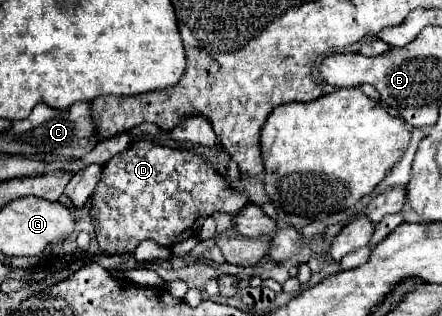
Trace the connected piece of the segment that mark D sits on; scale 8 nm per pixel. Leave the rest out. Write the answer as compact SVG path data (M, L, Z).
M135 140L135 142L127 148L127 152L121 152L121 154L117 154L117 156L113 156L113 158L103 166L103 174L101 174L101 180L99 180L97 188L95 188L95 192L93 192L93 200L95 200L95 204L93 204L93 210L90 210L90 218L93 228L95 228L97 244L99 244L99 248L101 248L105 254L115 256L115 254L131 254L143 240L153 240L153 242L157 242L159 246L173 246L173 244L177 244L177 242L181 242L181 240L187 240L187 238L191 238L191 236L197 234L197 224L199 224L199 230L201 230L201 226L203 226L201 220L203 220L203 218L211 216L213 212L231 212L231 214L233 214L233 212L239 212L239 210L247 204L249 198L247 198L245 192L231 190L231 188L229 188L229 182L227 182L211 164L207 164L201 156L197 156L195 152L189 152L189 150L173 150L173 148L161 146L161 144L157 144L157 142L149 142L149 140Z

